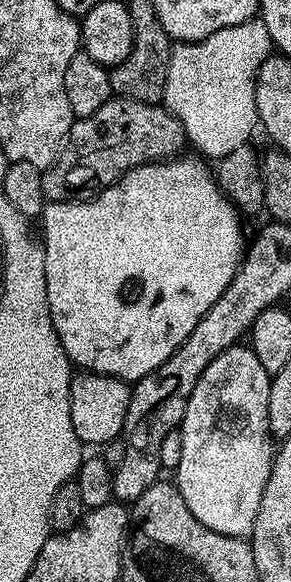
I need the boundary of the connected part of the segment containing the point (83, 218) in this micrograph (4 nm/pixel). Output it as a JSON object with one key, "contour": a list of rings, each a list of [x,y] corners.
{"contour":[[[182,153],[168,161],[144,163],[141,167],[133,167],[117,182],[94,195],[91,199],[71,203],[46,202],[45,210],[39,216],[39,224],[45,230],[43,246],[45,249],[45,272],[47,273],[47,305],[51,313],[51,321],[55,325],[55,333],[65,350],[65,356],[74,368],[81,371],[94,371],[100,375],[110,375],[116,379],[136,381],[147,377],[159,365],[187,341],[191,329],[199,325],[203,313],[223,297],[223,289],[231,285],[235,273],[241,268],[241,261],[247,250],[247,235],[241,232],[242,216],[237,206],[221,192],[210,164],[200,154]]]}

